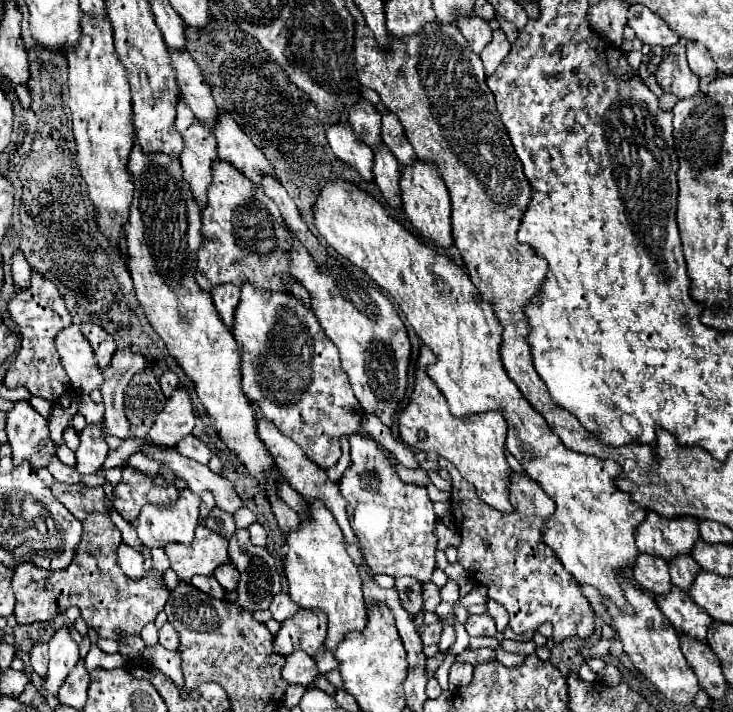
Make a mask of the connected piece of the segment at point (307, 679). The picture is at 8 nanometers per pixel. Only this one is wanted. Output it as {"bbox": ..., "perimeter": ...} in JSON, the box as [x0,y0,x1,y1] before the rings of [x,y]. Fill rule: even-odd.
{"bbox":[282,652,318,686],"perimeter":[[[292,652],[286,656],[286,664],[282,668],[282,678],[288,682],[288,684],[302,684],[302,686],[308,686],[314,682],[314,678],[318,676],[318,668],[314,664],[314,660],[304,654],[304,652]]]}

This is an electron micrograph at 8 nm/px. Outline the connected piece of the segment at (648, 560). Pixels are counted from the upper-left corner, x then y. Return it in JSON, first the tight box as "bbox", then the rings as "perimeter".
{"bbox":[634,554,672,596],"perimeter":[[[640,554],[634,566],[634,580],[654,596],[666,596],[672,588],[668,562],[648,554]]]}

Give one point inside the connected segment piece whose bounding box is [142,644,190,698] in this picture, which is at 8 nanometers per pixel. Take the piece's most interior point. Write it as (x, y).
(169, 662)

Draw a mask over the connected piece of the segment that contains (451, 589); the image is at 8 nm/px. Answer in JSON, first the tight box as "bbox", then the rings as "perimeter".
{"bbox":[440,580,460,602],"perimeter":[[[448,580],[442,588],[440,588],[440,598],[446,602],[456,602],[460,598],[458,594],[458,584],[454,580]]]}

